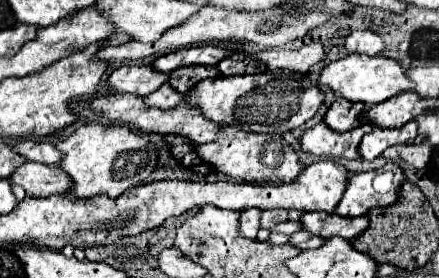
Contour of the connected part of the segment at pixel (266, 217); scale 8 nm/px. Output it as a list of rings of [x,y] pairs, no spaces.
[[[267,209],[261,213],[261,227],[271,229],[277,223],[289,221],[289,211],[287,209]]]

